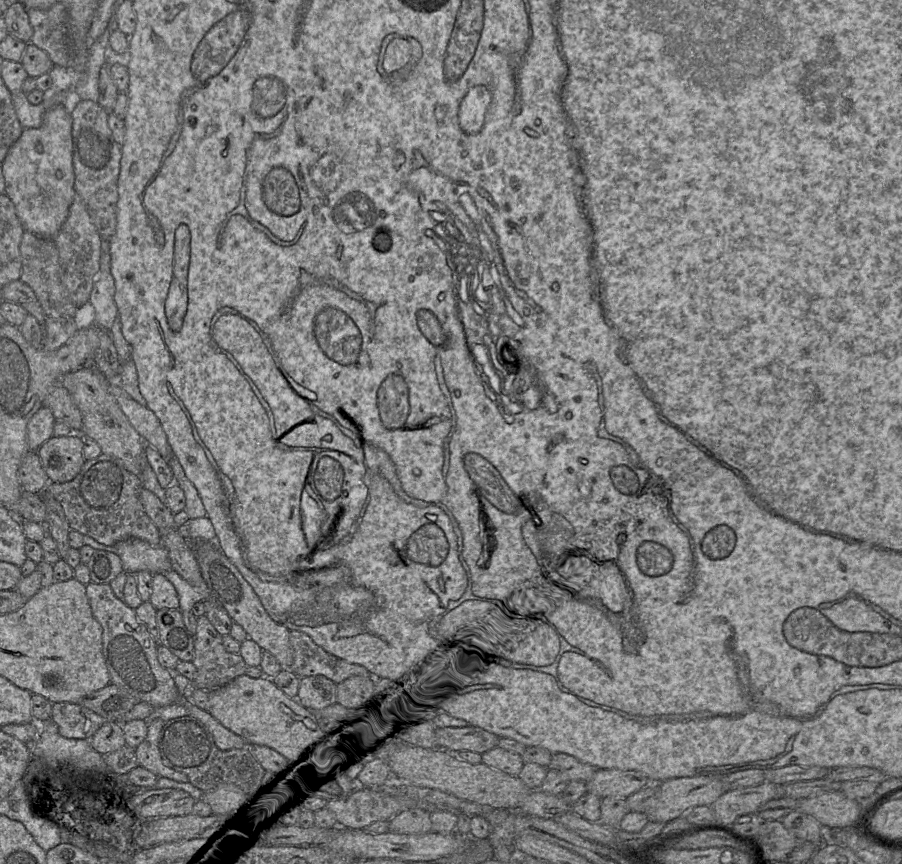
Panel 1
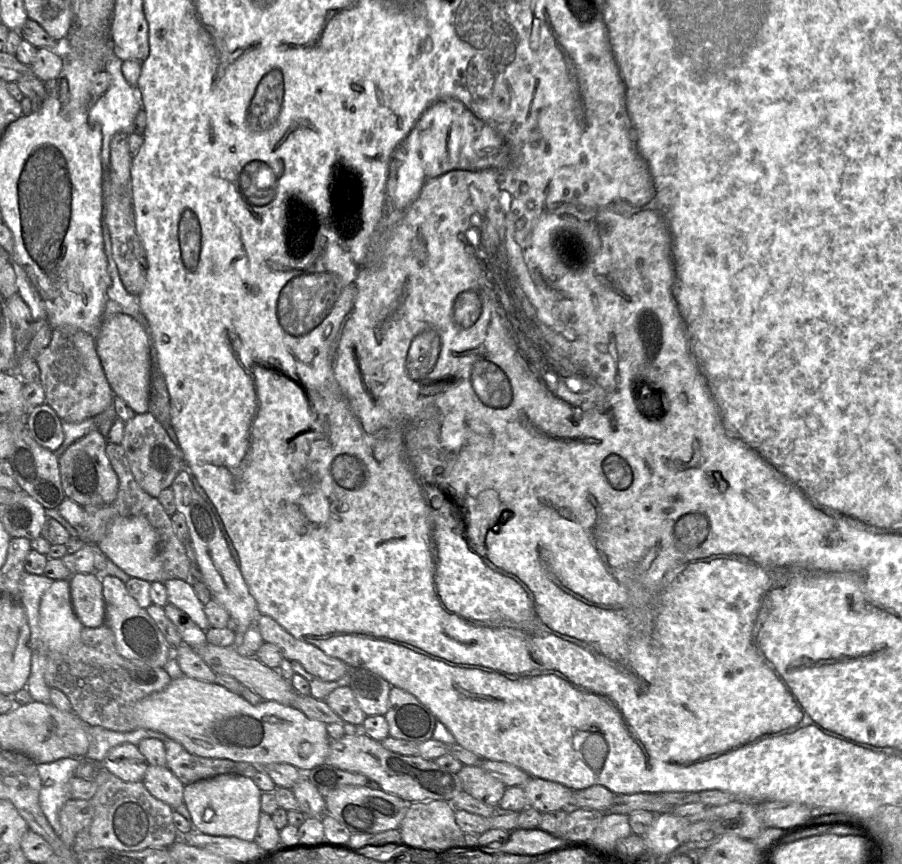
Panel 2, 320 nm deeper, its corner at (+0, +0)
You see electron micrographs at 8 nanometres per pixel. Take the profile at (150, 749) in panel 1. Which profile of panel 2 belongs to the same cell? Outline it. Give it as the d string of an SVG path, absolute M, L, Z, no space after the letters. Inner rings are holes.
M148 765L142 783L155 798L172 809L184 803L185 786L167 766Z

